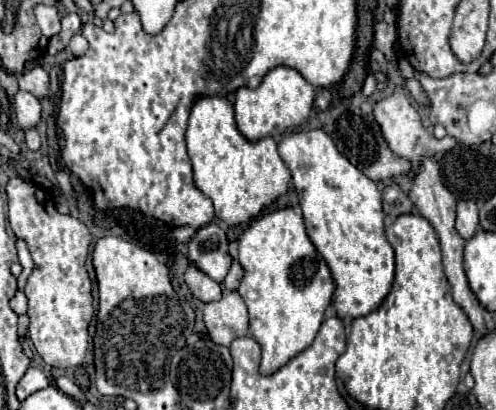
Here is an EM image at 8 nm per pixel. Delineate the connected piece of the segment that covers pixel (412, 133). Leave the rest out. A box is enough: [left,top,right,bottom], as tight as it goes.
[373,64,457,166]

